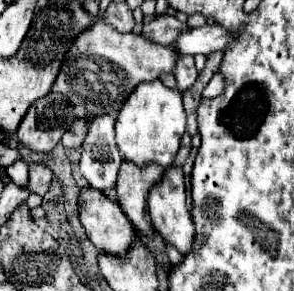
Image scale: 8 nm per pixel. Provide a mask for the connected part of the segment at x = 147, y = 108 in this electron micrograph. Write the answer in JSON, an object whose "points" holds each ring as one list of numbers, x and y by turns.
{"points":[[160,79,154,83,138,85,138,91,126,99,126,107,118,113,116,119,116,143,124,159,144,167,150,163,162,165,164,169,172,165,180,137,186,131,186,113,182,107,182,95,176,89,168,89]]}

